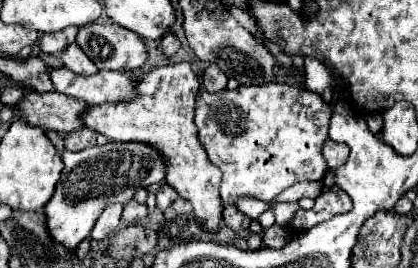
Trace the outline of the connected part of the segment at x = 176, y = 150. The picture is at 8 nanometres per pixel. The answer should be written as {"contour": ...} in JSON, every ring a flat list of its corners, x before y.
{"contour":[[174,63,174,65,160,65,154,67,150,71,146,71,144,75,140,75,136,79,136,97,130,101,118,101,118,103,102,103,102,105,90,105,86,115,82,115,82,121,88,129,98,131,100,135,106,135,108,141,142,141,148,143,152,147,156,147,162,157,168,163,168,171,166,171,166,183,170,187,176,189,176,193,190,201,194,207,194,217,198,223,202,223,202,227,206,227,206,231,218,231,220,229,220,221,222,221,222,209,224,203,220,199,220,183,222,183,222,173,218,171,218,167,214,167,208,161,208,155,204,151,204,147,200,145,198,137,196,137,196,125,194,125,194,103,196,103,196,95,200,91,200,79,198,75,192,71,190,63]]}

